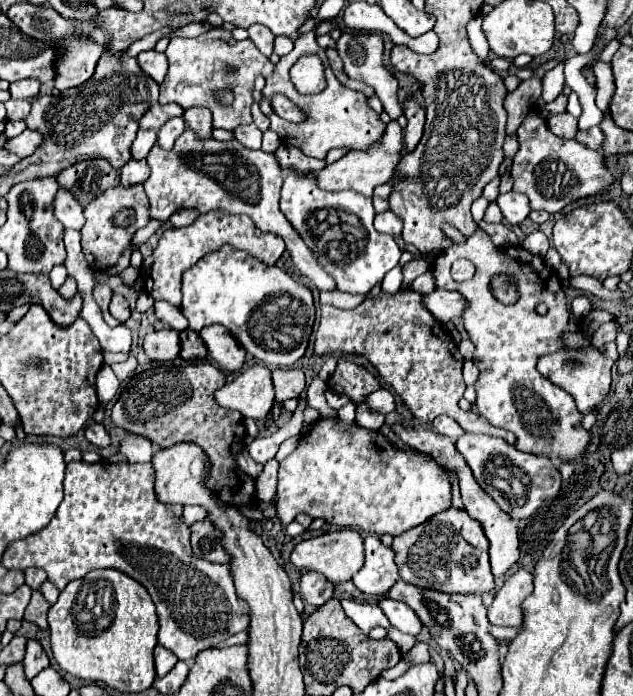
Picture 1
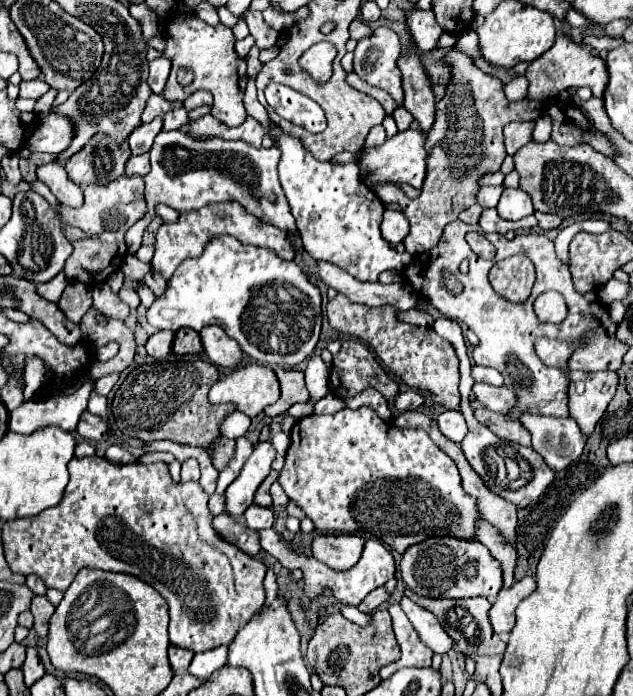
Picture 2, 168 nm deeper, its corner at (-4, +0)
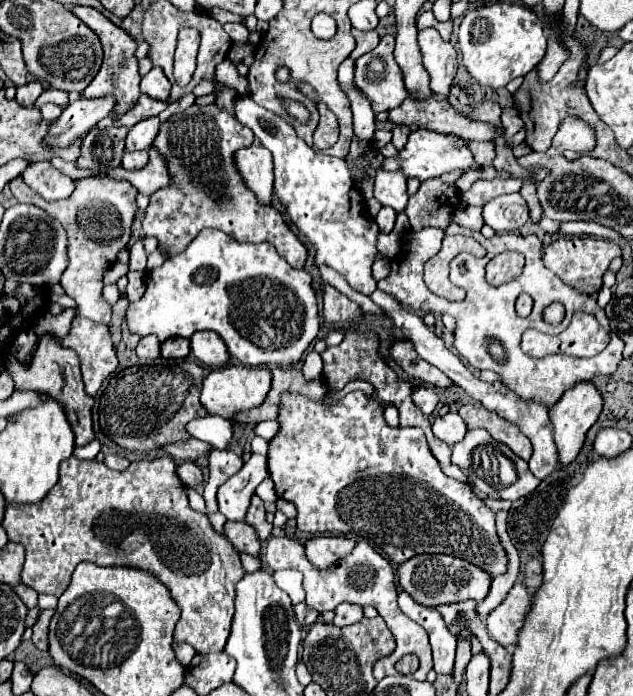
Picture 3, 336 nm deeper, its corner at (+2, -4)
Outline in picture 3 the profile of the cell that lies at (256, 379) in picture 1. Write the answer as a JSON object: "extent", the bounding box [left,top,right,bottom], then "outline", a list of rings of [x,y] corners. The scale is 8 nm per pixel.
{"extent":[200,365,272,419],"outline":[[[226,365],[226,367],[210,371],[204,377],[202,391],[200,391],[200,403],[208,413],[230,419],[238,411],[248,411],[252,407],[258,407],[264,401],[266,393],[270,391],[270,381],[272,381],[272,373],[268,369],[260,369],[260,367],[254,369],[254,367],[244,367],[244,365],[228,367]]]}

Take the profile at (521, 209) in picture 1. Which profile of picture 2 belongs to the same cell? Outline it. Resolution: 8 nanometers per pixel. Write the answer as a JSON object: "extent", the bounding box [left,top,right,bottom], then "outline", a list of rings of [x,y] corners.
{"extent":[498,189,534,221],"outline":[[[504,189],[500,203],[498,203],[498,215],[508,221],[518,221],[522,217],[528,217],[534,213],[532,199],[522,189]]]}

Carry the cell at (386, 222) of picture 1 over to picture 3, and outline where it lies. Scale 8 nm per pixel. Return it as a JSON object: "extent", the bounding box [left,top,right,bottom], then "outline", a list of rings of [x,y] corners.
{"extent":[376,207,396,233],"outline":[[[382,207],[376,215],[376,225],[380,229],[380,233],[390,233],[394,229],[394,221],[396,221],[396,211],[390,207]]]}

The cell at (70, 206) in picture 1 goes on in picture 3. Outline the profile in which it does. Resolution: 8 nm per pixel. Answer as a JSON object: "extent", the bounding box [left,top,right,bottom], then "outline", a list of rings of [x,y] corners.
{"extent":[22,161,74,201],"outline":[[[50,161],[30,163],[24,169],[22,179],[46,201],[68,199],[74,191],[74,181],[68,175],[64,175],[62,171],[58,171]]]}

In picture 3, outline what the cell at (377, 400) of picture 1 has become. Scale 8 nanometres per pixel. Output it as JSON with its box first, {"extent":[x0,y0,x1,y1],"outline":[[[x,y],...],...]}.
{"extent":[414,387,440,415],"outline":[[[420,387],[420,389],[416,389],[416,393],[414,393],[414,403],[422,409],[424,415],[430,415],[430,413],[436,409],[438,401],[440,401],[438,391],[432,389],[432,387]]]}

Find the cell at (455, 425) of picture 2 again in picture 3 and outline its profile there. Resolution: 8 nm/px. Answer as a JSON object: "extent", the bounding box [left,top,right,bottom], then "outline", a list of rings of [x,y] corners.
{"extent":[432,411,466,445],"outline":[[[450,411],[448,415],[438,417],[438,419],[432,423],[432,431],[434,431],[434,435],[436,435],[438,439],[442,439],[444,443],[454,445],[454,443],[458,443],[458,441],[464,439],[464,435],[466,435],[466,423],[464,423],[464,419],[462,419],[458,413]]]}

